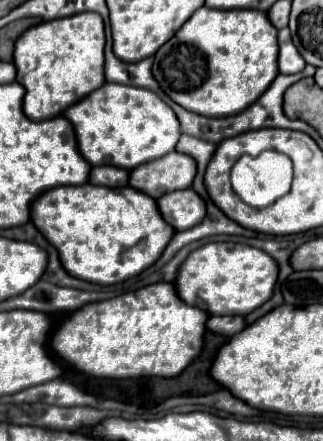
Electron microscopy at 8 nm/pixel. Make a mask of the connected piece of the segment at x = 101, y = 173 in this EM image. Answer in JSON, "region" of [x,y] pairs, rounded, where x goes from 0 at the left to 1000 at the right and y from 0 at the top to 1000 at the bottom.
{"region":[[[288,379],[276,415],[325,424],[387,424],[399,420],[399,388],[381,388],[368,379]]]}

